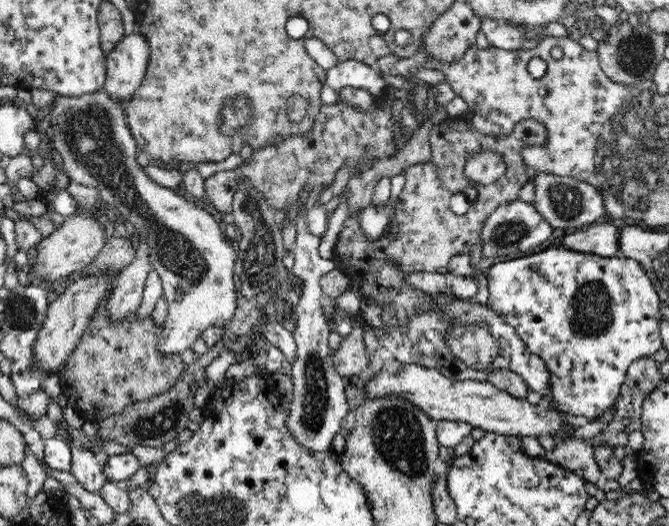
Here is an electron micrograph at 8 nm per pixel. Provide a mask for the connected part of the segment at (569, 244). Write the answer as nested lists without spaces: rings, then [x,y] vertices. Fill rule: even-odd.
[[[610,222],[595,223],[581,230],[567,231],[560,246],[568,251],[604,257],[618,257],[619,225]]]

